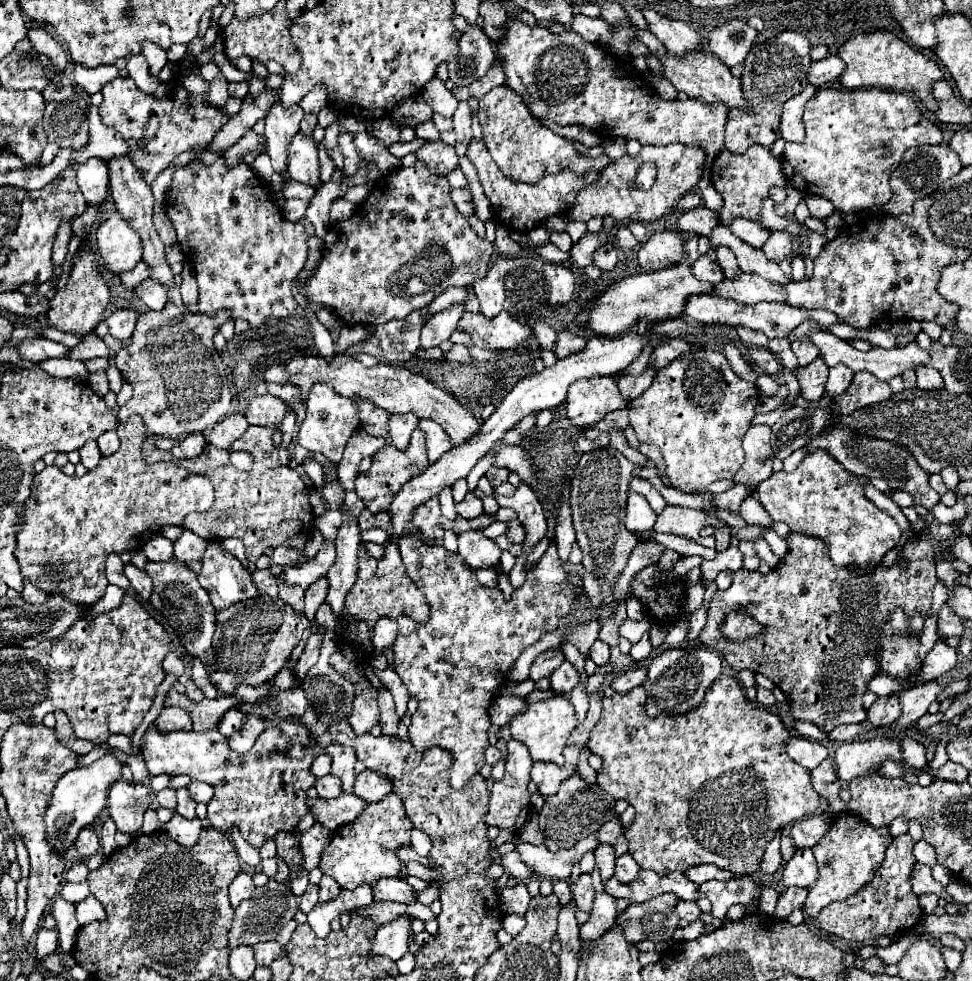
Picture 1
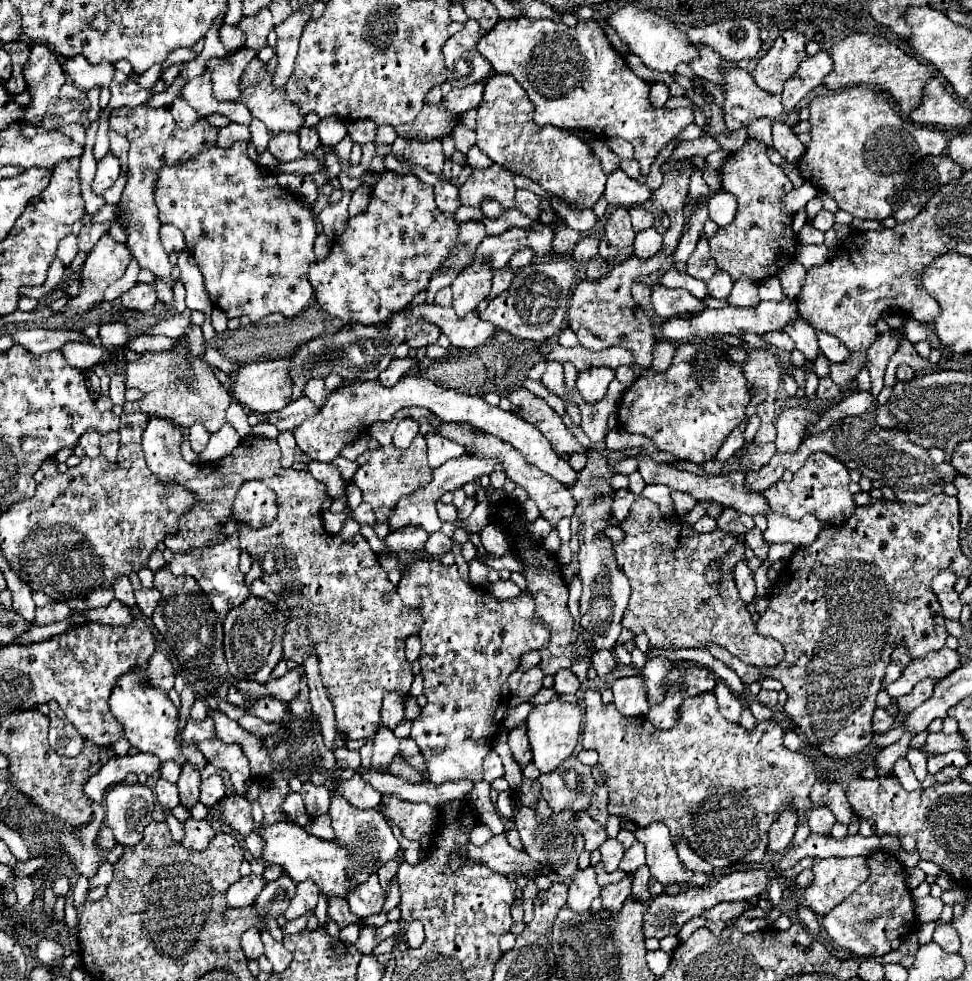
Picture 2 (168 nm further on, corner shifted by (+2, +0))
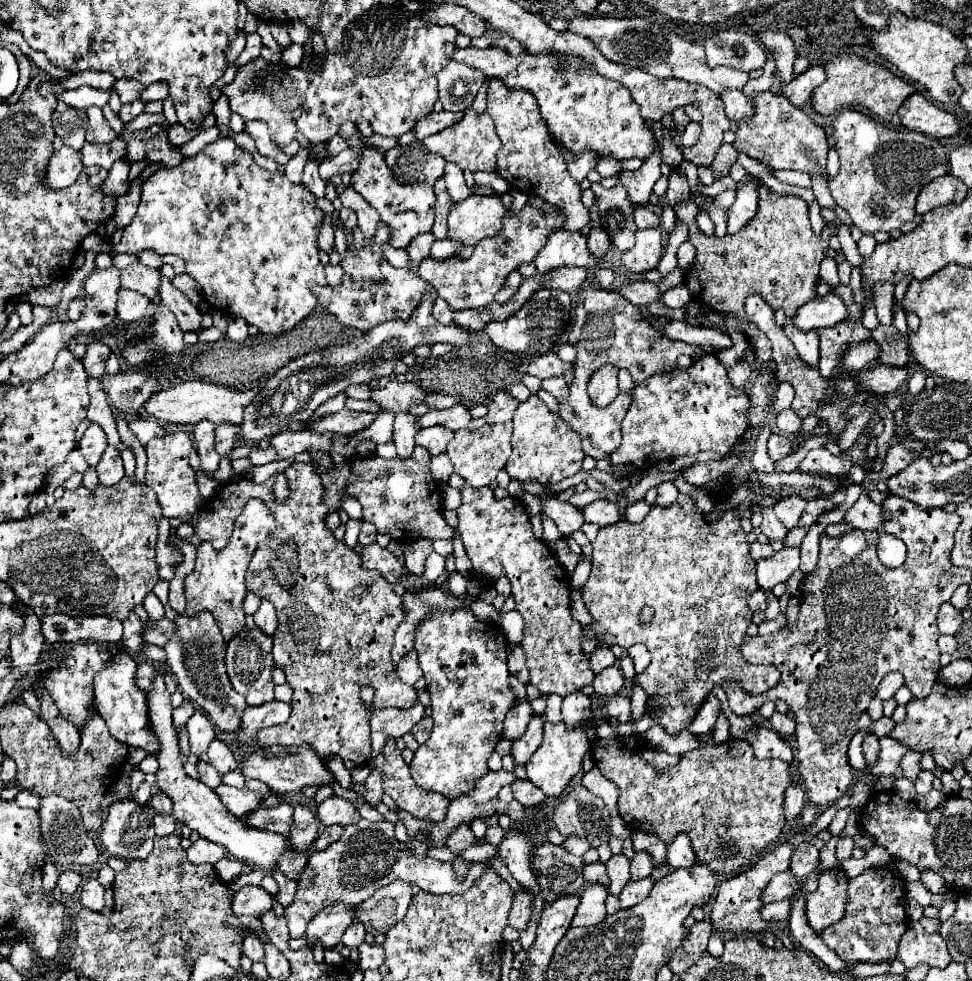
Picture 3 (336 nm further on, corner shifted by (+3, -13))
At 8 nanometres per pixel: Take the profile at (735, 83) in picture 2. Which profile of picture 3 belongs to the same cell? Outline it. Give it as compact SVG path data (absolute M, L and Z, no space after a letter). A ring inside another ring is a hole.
M764 92L758 94L754 100L756 114L752 120L738 124L734 148L750 158L768 164L774 170L796 170L810 176L826 174L826 156L830 146L824 128L816 126L800 108L792 106L784 96Z

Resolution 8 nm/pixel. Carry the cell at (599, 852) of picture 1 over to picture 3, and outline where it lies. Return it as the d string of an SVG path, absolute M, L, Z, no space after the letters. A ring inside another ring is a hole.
M616 854L606 862L608 868L608 878L610 878L610 894L618 896L622 888L630 882L630 860L624 854Z

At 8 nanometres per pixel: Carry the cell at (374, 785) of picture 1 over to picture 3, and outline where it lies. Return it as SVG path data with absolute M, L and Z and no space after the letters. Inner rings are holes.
M330 796L328 800L324 800L320 806L318 806L318 812L316 812L318 820L324 824L324 826L332 826L332 824L342 824L342 826L348 826L348 824L356 824L360 820L360 814L358 810L354 808L354 804L346 798L340 798L340 796Z

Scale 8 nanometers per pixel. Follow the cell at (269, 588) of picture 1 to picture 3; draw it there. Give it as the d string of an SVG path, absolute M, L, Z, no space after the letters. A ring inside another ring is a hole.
M262 600L258 612L254 614L254 622L256 622L256 626L258 626L266 636L272 636L274 630L278 628L276 610L274 610L274 606L272 606L268 600Z

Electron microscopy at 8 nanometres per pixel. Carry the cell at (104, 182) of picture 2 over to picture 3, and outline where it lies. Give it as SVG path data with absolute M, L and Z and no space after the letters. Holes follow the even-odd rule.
M126 158L116 160L114 166L108 172L108 178L102 184L104 194L116 194L116 196L126 194L128 192L128 186L130 186L128 172L130 172L130 162Z

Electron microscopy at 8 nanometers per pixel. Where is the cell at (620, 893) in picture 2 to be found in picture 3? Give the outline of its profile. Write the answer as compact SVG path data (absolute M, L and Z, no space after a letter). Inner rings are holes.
M644 878L644 880L638 880L638 882L628 882L626 888L622 890L622 894L618 896L622 908L632 908L634 904L642 902L650 894L652 886L654 886L652 878Z

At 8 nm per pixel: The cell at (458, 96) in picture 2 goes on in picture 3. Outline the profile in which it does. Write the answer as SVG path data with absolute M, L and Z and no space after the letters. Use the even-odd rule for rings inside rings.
M432 112L428 114L426 118L420 118L416 124L414 124L414 136L418 140L424 140L426 136L432 136L432 134L438 134L440 130L444 130L446 126L452 126L454 122L458 122L462 118L462 112Z

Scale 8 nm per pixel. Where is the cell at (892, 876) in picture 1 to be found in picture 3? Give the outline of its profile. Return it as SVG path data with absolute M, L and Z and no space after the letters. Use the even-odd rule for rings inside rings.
M870 868L848 882L848 904L844 918L822 930L822 940L846 962L884 962L898 952L898 942L906 932L904 880L892 868Z

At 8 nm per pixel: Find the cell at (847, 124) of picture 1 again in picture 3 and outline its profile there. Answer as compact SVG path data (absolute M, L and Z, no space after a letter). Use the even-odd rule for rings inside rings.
M842 110L832 126L842 168L836 178L828 180L828 186L836 204L848 210L862 234L874 234L878 230L890 232L914 220L920 188L948 172L942 146L920 132L886 128L856 110Z

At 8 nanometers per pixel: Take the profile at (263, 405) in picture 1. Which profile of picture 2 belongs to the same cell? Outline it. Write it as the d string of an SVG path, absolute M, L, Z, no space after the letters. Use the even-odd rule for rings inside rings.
M301 397L289 403L285 409L271 413L269 423L273 423L279 431L293 431L295 427L299 427L299 423L303 423L305 419L309 419L315 413L317 413L317 407L311 401L307 401L305 397Z

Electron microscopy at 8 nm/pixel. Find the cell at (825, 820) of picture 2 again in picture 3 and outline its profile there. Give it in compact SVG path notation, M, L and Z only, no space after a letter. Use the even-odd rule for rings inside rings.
M840 808L840 810L836 812L836 816L834 816L832 824L828 826L828 830L832 832L832 836L838 836L838 834L842 832L842 828L844 828L844 824L846 824L848 816L850 816L850 808Z

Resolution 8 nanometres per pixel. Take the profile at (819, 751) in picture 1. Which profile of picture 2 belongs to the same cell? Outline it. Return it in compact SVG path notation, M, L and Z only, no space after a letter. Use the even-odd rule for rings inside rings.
M787 731L784 735L783 745L791 751L801 751L805 743L801 741L801 737L799 737L799 735L794 731Z

